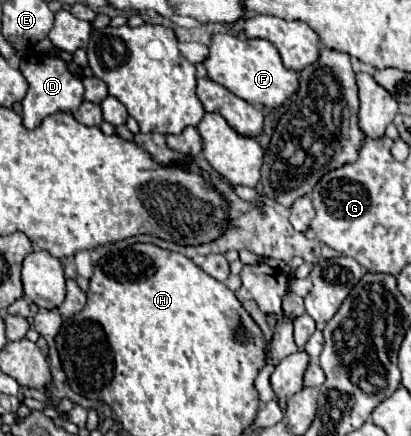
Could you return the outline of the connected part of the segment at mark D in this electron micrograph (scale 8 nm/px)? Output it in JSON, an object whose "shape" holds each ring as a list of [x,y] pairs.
{"shape":[[[44,53],[22,57],[20,73],[26,77],[26,81],[30,85],[26,97],[22,99],[22,107],[24,107],[22,119],[24,119],[26,129],[36,129],[42,123],[42,119],[52,113],[58,113],[58,111],[74,113],[80,107],[80,103],[84,101],[82,79],[72,75],[60,57],[50,57]]]}

